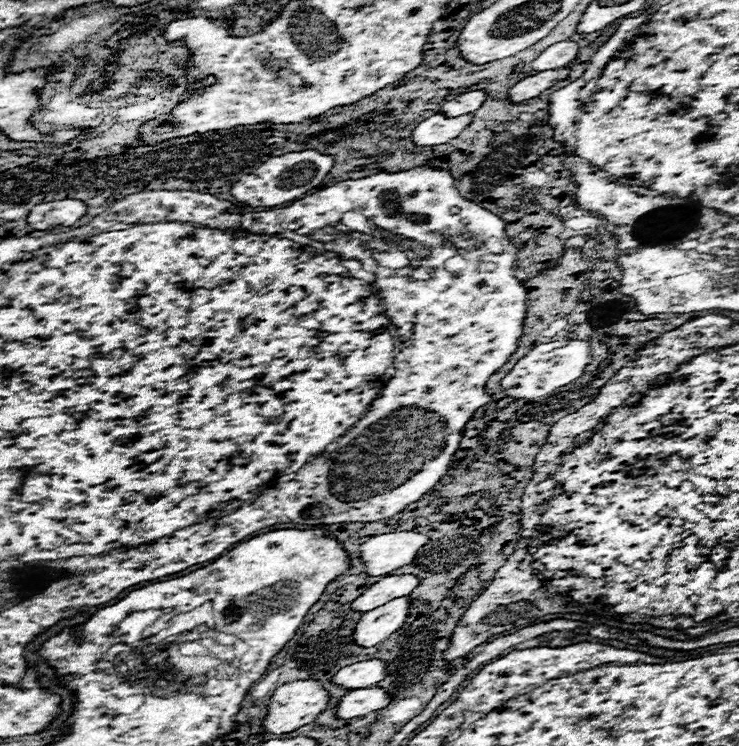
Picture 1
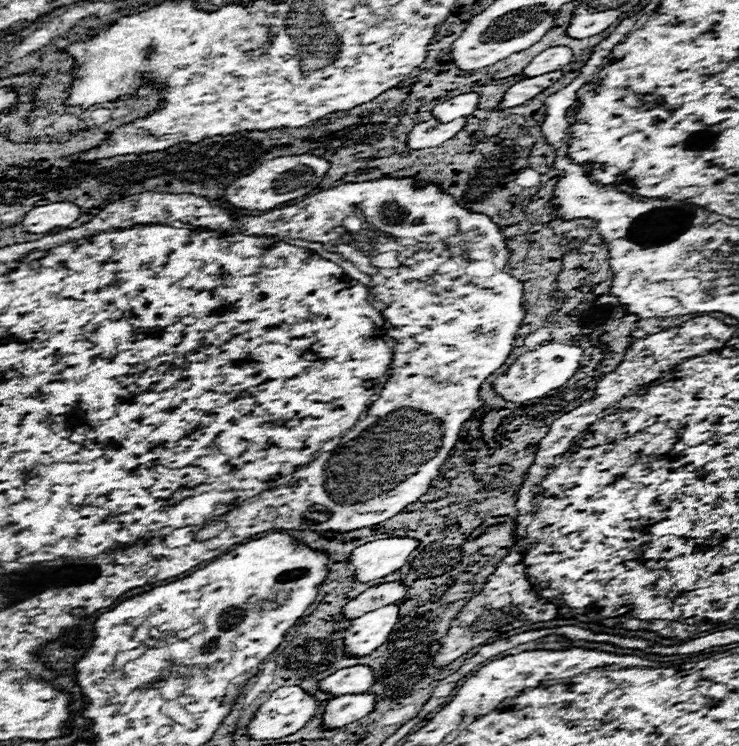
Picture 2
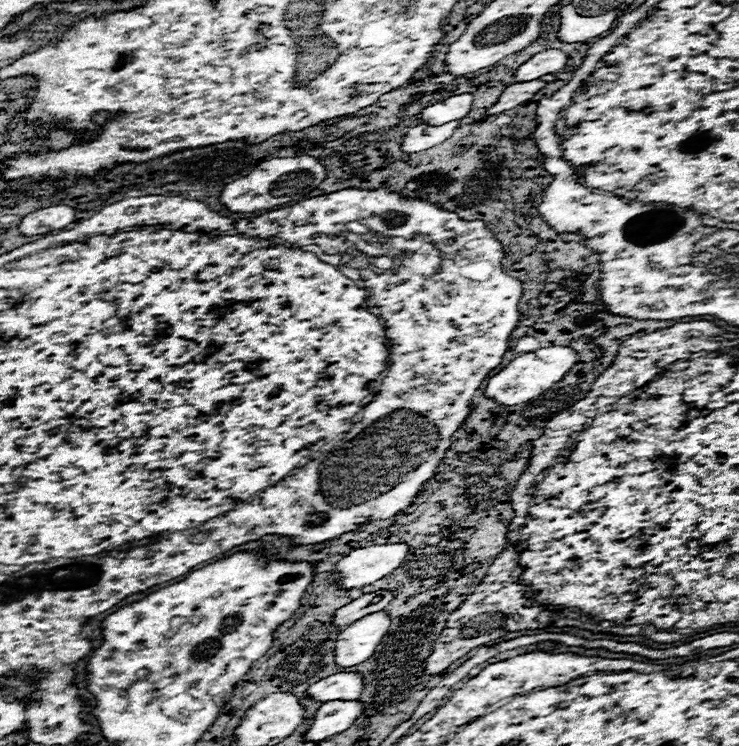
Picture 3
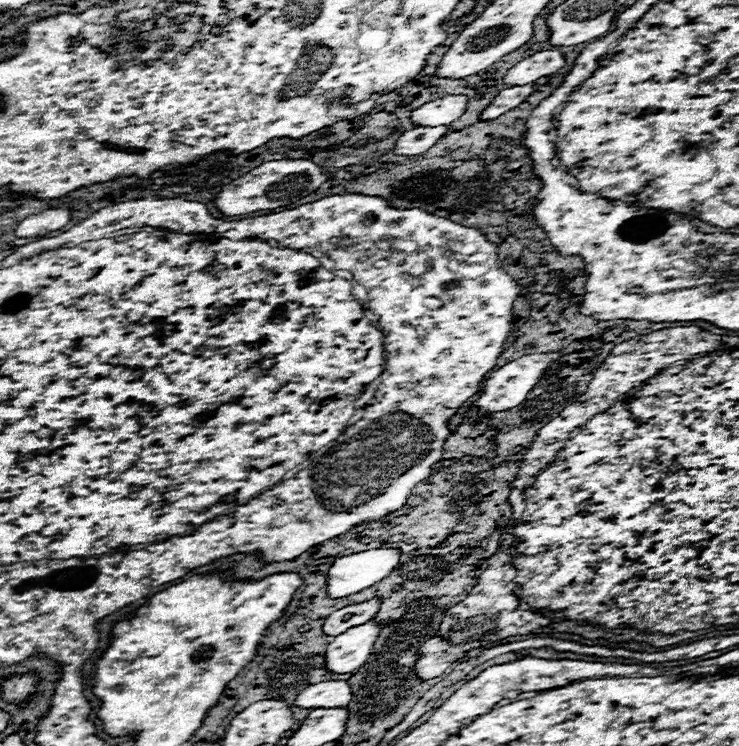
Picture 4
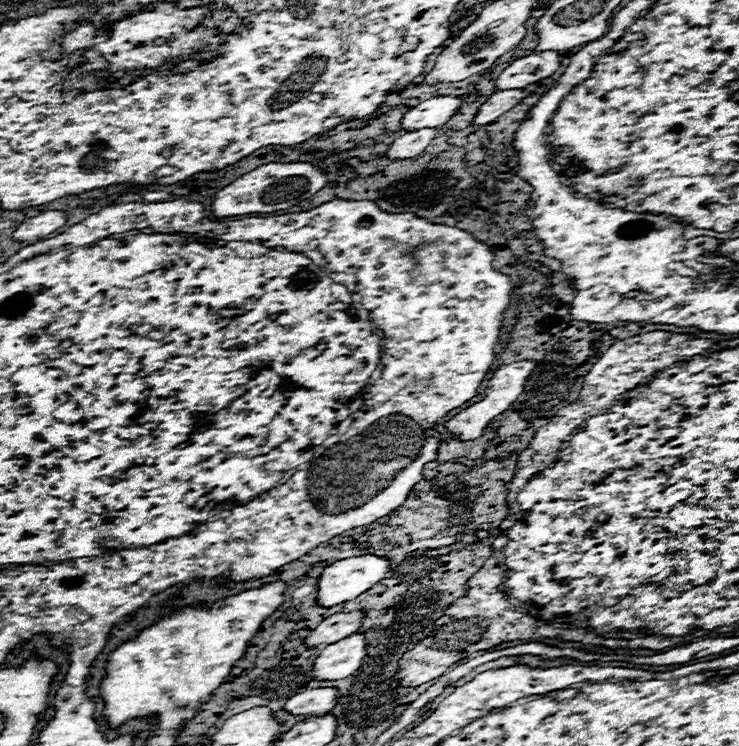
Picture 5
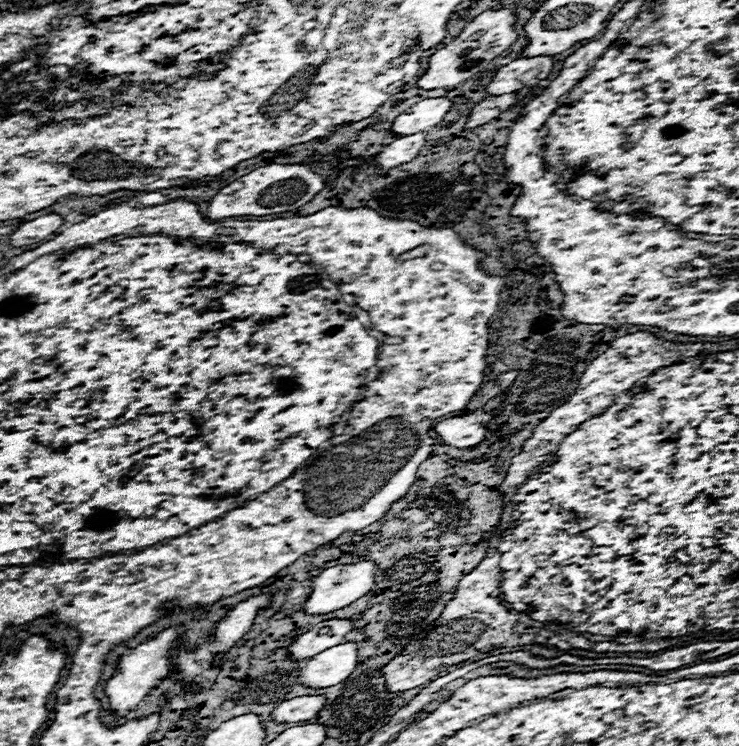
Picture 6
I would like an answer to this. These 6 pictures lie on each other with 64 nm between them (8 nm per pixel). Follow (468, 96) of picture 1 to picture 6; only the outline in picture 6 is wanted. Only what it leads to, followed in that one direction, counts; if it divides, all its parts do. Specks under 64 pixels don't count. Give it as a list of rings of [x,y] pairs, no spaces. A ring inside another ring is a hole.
[[[428,98],[422,100],[414,106],[410,106],[406,112],[402,112],[394,122],[392,122],[392,132],[398,136],[408,136],[412,132],[422,132],[432,126],[436,126],[444,114],[450,110],[452,102],[448,98]]]

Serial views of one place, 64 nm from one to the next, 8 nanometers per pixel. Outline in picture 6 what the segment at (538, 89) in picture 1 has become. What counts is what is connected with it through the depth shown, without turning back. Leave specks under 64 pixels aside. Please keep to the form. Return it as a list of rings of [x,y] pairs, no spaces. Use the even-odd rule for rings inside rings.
[[[510,92],[510,94],[502,94],[502,96],[488,96],[484,98],[480,104],[476,104],[470,112],[470,118],[464,126],[464,130],[470,130],[470,128],[476,128],[476,126],[482,126],[486,122],[490,122],[492,118],[496,118],[498,114],[506,112],[510,106],[514,106],[518,102],[518,96],[516,92]]]

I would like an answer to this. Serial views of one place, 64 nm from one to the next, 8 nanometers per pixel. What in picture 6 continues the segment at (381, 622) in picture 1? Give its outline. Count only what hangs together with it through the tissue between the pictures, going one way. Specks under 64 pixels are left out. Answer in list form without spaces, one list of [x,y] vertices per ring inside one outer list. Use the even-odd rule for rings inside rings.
[[[338,644],[304,662],[298,682],[308,688],[328,688],[344,682],[356,668],[356,644]]]

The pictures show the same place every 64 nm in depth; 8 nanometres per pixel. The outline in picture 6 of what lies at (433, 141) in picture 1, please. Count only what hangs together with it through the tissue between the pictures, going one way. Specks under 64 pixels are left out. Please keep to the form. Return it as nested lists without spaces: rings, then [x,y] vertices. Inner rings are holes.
[[[410,134],[410,136],[400,136],[394,142],[390,142],[388,146],[382,148],[380,154],[376,154],[374,164],[380,170],[390,170],[396,168],[400,164],[406,164],[410,160],[414,160],[418,156],[418,152],[424,146],[424,134]]]

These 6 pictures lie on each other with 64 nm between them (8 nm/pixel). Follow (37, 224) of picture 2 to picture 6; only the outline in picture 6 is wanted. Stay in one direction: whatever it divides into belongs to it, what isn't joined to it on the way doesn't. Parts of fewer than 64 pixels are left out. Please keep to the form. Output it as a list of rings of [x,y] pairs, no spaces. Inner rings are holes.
[[[46,214],[46,216],[40,216],[36,220],[24,222],[10,236],[10,244],[12,246],[34,246],[34,244],[46,240],[50,234],[54,234],[62,224],[64,224],[64,220],[58,214]]]

